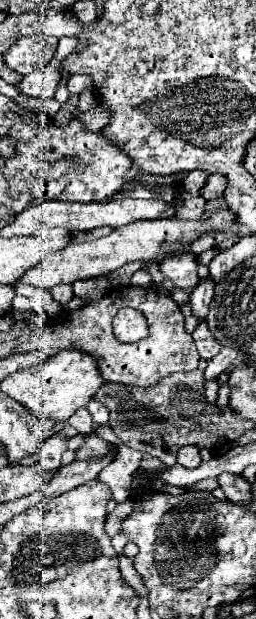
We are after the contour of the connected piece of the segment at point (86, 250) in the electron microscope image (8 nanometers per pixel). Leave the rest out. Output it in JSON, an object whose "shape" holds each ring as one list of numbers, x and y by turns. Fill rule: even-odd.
{"shape":[[231,209,215,211,209,217,209,221,183,221,183,219,177,219,177,217,137,221,137,223,113,229,111,235,107,235,107,237,67,245,65,249,45,257,43,261,39,261,39,265,35,265,33,269,23,273,17,279,17,283,35,285,35,287,41,287,41,289,51,289,51,287,61,285,61,283,73,285,79,279,93,279,93,277,109,275,111,271,119,269,119,267,123,267,125,263,131,263,131,261,151,261,151,259,155,259,163,253,179,251,183,245,193,243,195,239,199,239,207,231,219,233,219,231,231,231,233,227,235,227,235,213]]}

